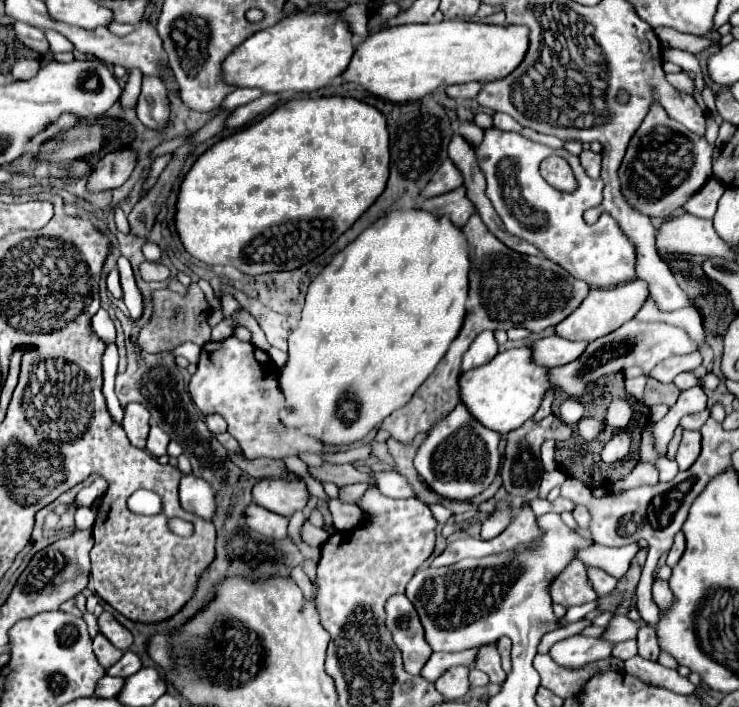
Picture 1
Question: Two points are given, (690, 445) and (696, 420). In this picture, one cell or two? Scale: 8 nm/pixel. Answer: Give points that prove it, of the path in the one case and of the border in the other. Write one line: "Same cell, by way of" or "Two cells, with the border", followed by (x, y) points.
Two cells, with the border (684, 430), (700, 430)

